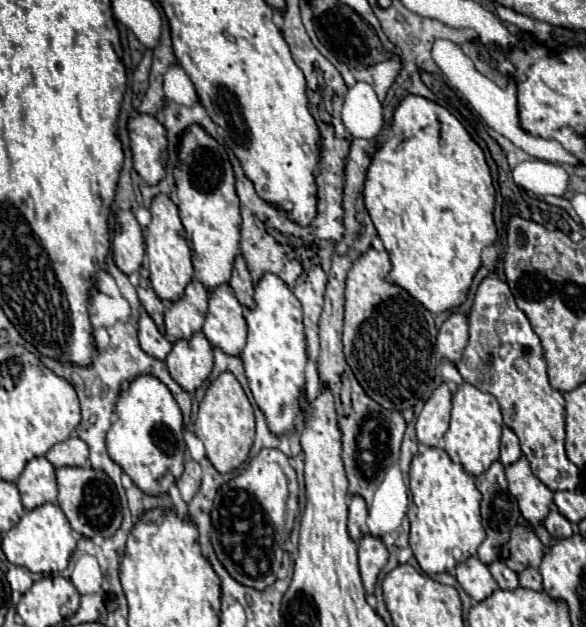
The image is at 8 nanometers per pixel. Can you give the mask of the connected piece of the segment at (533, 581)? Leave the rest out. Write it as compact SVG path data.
M526 569L518 577L520 577L520 587L532 589L532 591L542 591L542 575L538 569Z

